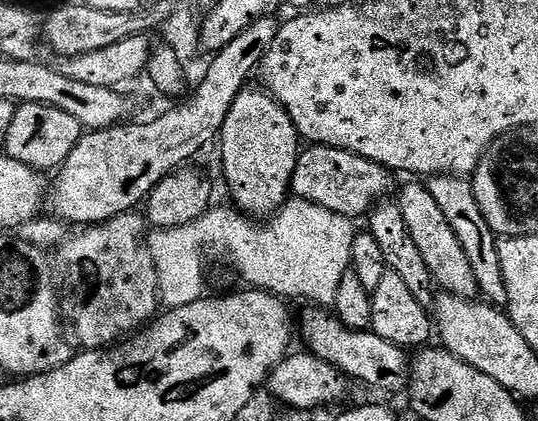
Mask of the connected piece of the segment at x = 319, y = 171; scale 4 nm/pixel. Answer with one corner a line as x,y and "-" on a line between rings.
312,144
299,154
299,162
291,180
291,193
298,200
311,201
342,217
360,219
366,218
386,198
383,196
391,188
396,188
394,179
392,170
347,149
331,149
328,145

